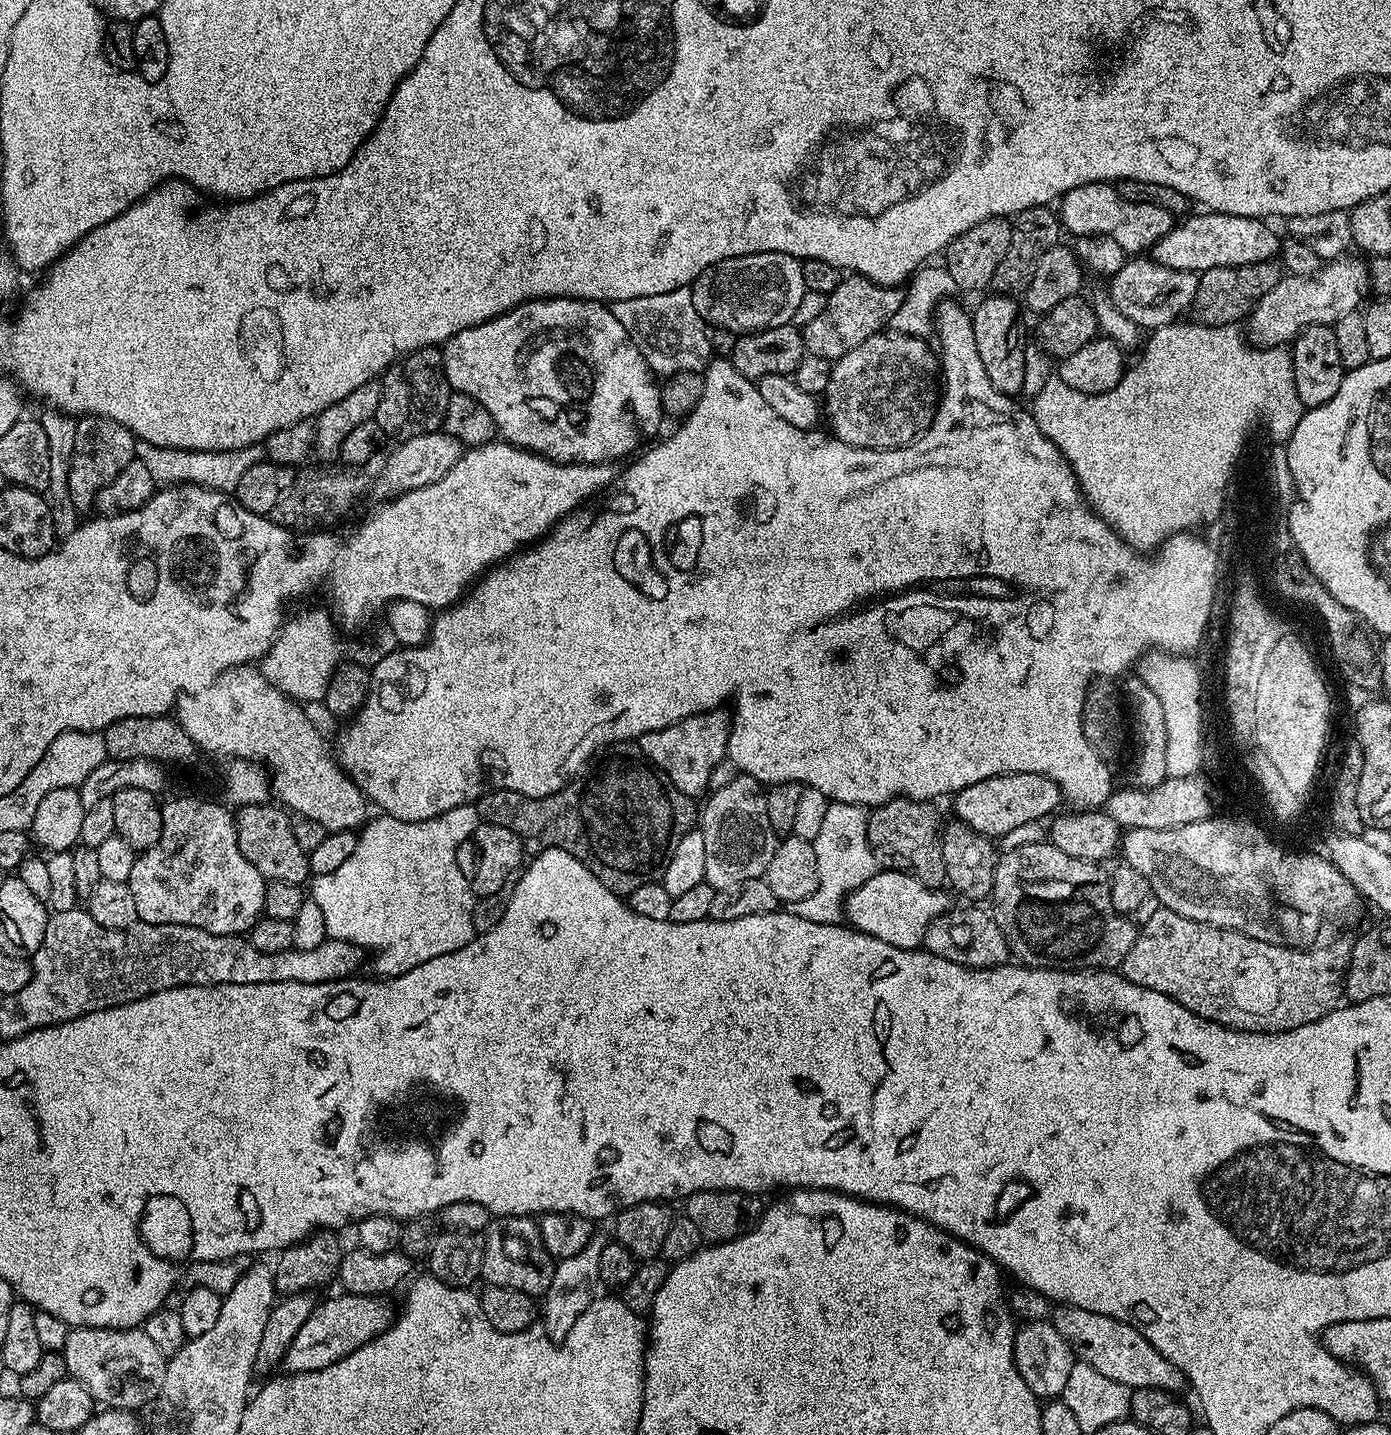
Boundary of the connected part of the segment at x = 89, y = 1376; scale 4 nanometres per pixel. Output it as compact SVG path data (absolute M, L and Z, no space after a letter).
M143 1327L138 1328L72 1328L66 1338L63 1350L66 1358L66 1370L69 1377L76 1380L92 1395L93 1401L100 1400L108 1410L137 1410L143 1404L151 1405L156 1395L162 1390L162 1382L166 1379L166 1366L168 1361L154 1346L154 1341L144 1332Z

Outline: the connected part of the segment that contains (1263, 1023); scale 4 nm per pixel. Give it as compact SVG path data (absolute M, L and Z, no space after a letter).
M1161 906L1148 922L1139 925L1134 946L1130 946L1130 954L1124 959L1122 975L1138 986L1174 998L1203 1020L1213 1020L1237 1032L1285 1032L1322 1018L1341 1003L1352 944L1320 947L1288 948L1285 944L1271 944L1229 928L1191 920Z

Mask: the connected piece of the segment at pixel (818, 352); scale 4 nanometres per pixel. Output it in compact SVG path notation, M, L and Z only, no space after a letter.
M848 274L838 282L838 290L826 296L826 307L802 329L804 351L807 355L833 362L842 359L850 350L862 346L866 338L876 336L891 325L894 314L902 307L904 292L899 287L875 284L865 276Z

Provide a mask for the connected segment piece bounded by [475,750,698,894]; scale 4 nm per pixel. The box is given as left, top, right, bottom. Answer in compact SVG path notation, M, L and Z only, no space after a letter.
M612 750L592 757L586 770L571 777L568 785L549 796L523 796L509 788L492 788L475 801L481 821L506 826L525 841L537 840L544 848L561 848L572 852L608 887L611 892L627 894L643 884L657 883L663 877L668 856L685 834L693 831L698 808L693 797L682 794L670 781L659 775L643 756Z

